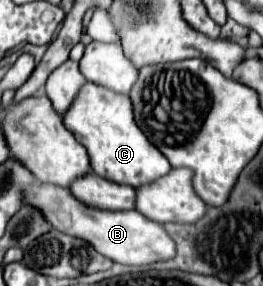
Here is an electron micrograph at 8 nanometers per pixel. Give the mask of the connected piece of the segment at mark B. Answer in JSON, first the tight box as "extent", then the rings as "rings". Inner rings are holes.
{"extent":[25,182,177,266],"rings":[[[41,182],[35,186],[29,186],[25,190],[25,204],[37,206],[45,214],[45,218],[53,224],[53,228],[57,228],[59,232],[87,240],[89,244],[93,244],[97,248],[99,254],[103,254],[105,258],[111,258],[113,262],[119,262],[119,264],[147,266],[147,264],[171,260],[177,254],[175,242],[167,234],[167,230],[161,224],[141,216],[137,210],[133,210],[133,212],[91,210],[85,204],[77,202],[67,188],[47,186]]]}

